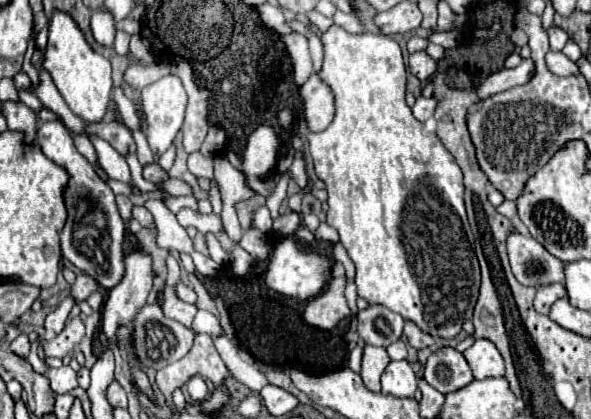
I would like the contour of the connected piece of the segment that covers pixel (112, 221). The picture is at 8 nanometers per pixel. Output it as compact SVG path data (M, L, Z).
M45 121L37 131L37 141L41 151L55 161L57 165L65 167L71 175L69 185L65 189L65 205L69 211L67 223L61 231L61 251L63 257L73 263L79 271L91 273L103 291L111 291L123 279L125 269L125 255L123 255L123 237L125 237L125 221L119 217L119 209L115 205L115 195L107 183L103 183L91 163L77 153L73 147L73 139L63 127L61 121Z

